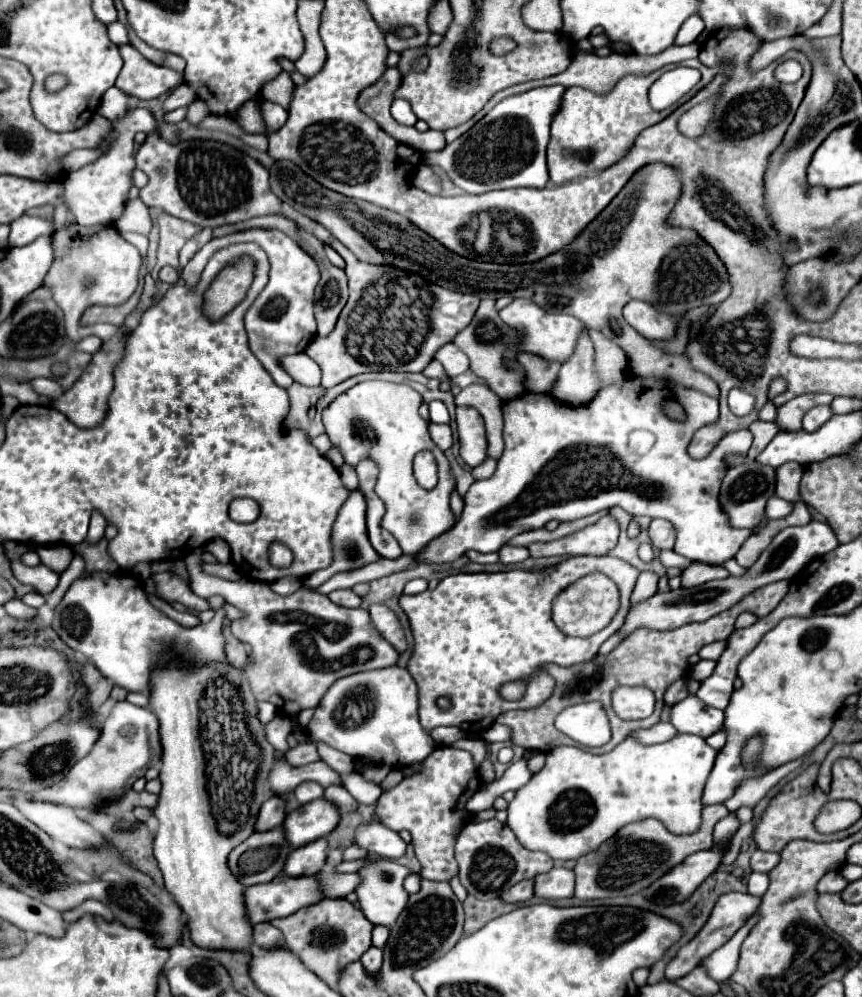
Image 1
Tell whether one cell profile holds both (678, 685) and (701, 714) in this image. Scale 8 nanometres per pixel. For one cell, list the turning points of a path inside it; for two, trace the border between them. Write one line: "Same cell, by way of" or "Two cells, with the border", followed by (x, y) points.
Two cells, with the border (671, 706), (673, 704), (677, 704), (677, 702), (681, 702), (681, 700), (684, 700), (685, 698), (688, 698), (690, 695)

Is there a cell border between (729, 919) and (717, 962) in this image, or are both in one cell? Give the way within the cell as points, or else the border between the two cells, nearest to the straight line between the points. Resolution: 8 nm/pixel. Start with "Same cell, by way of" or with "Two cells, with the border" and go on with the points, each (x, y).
Two cells, with the border (700, 965), (715, 950), (729, 942), (747, 920), (759, 912)

